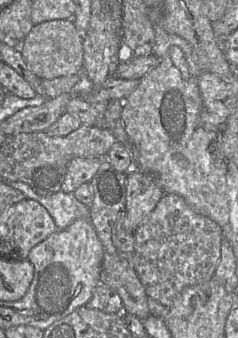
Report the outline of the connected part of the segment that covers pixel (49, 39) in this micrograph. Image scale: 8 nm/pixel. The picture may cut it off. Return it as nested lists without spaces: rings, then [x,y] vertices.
[[[52,20],[35,25],[20,45],[27,67],[41,80],[80,74],[84,68],[83,34],[73,20]]]

